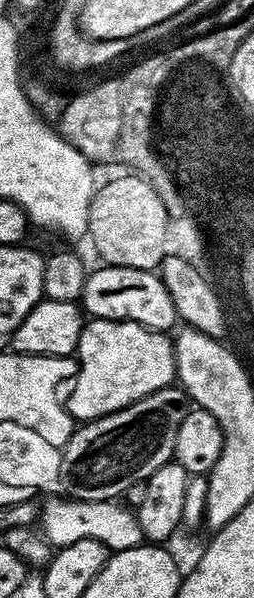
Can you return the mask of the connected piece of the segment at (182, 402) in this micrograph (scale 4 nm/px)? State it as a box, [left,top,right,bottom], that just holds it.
[60,384,191,502]

